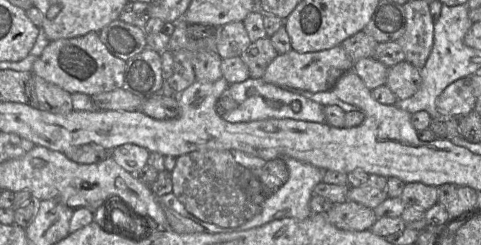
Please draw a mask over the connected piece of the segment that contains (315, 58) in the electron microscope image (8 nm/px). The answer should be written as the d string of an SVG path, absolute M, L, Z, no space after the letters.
M341 45L331 49L298 53L291 49L278 55L266 68L263 80L284 89L302 89L310 92L324 92L333 88L338 79L353 68L354 62Z

